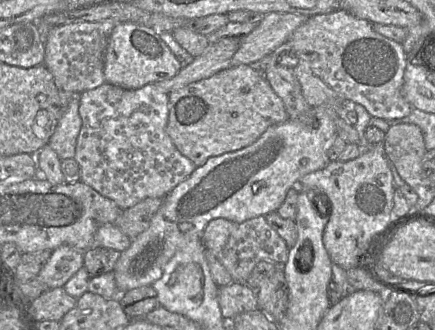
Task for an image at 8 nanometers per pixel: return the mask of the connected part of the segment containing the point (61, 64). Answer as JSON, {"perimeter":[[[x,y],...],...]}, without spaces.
{"perimeter":[[[84,21],[50,28],[45,42],[44,65],[53,74],[59,90],[66,94],[81,94],[106,83],[104,76],[105,53],[109,37],[118,21]]]}

